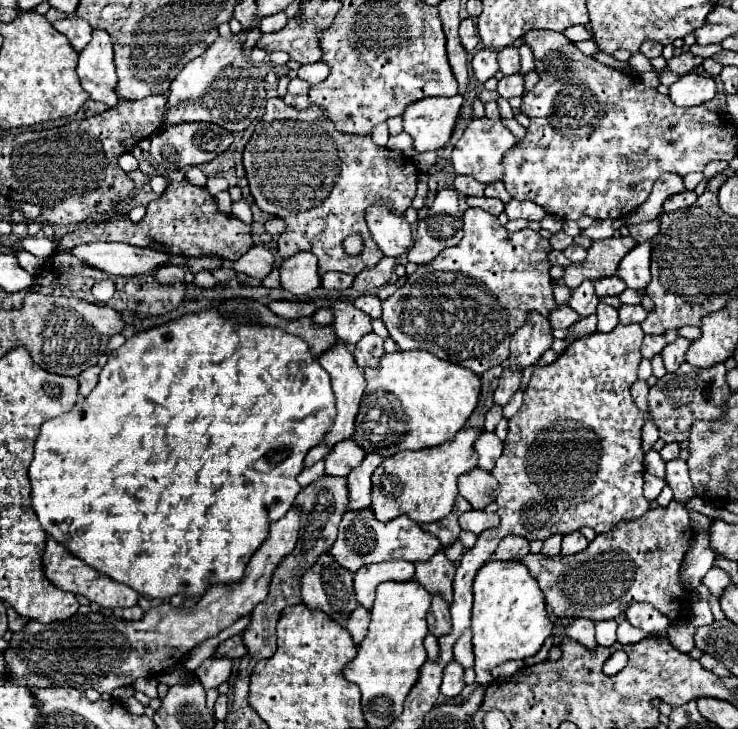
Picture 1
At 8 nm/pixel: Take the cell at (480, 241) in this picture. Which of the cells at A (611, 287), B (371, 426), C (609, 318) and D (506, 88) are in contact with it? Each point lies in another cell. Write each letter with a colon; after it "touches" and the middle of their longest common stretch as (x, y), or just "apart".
A: apart
B: touches (442, 359)
C: apart
D: apart

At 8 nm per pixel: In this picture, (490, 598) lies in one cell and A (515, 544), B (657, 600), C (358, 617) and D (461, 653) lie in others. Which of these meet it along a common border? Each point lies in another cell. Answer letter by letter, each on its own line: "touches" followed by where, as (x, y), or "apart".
A: touches (506, 560)
B: touches (537, 582)
C: apart
D: touches (472, 646)

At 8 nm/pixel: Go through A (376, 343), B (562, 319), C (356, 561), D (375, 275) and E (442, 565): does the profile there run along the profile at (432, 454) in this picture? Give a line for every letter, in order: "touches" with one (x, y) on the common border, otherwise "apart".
A: apart
B: apart
C: touches (393, 518)
D: apart
E: apart

